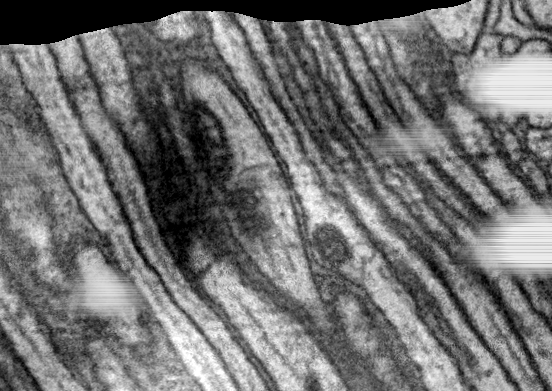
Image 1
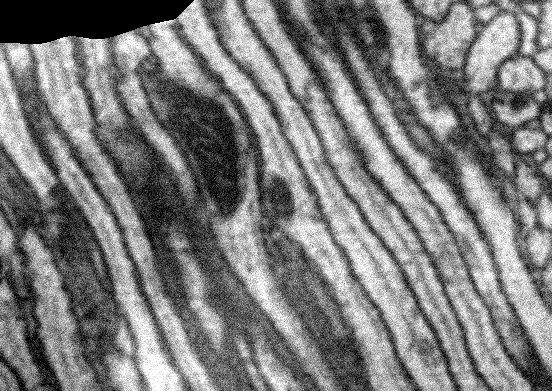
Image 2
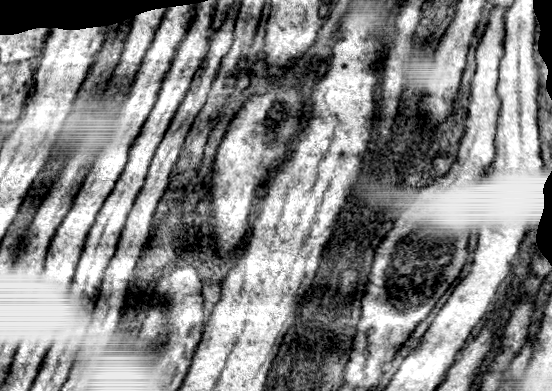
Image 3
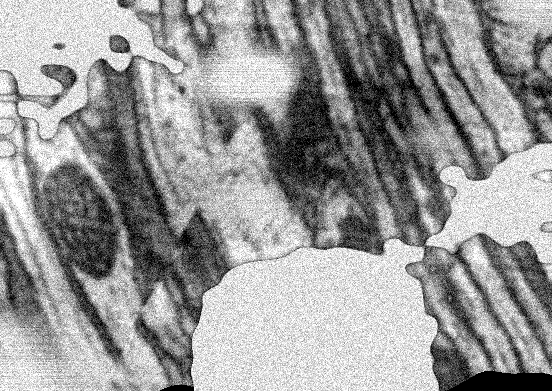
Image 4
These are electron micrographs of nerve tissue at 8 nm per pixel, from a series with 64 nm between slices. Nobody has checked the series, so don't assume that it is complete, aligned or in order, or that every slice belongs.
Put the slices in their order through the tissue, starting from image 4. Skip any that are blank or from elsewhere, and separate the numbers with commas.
4, 3, 1, 2

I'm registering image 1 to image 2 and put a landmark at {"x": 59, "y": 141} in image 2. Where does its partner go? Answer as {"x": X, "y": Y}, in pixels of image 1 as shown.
{"x": 137, "y": 187}

